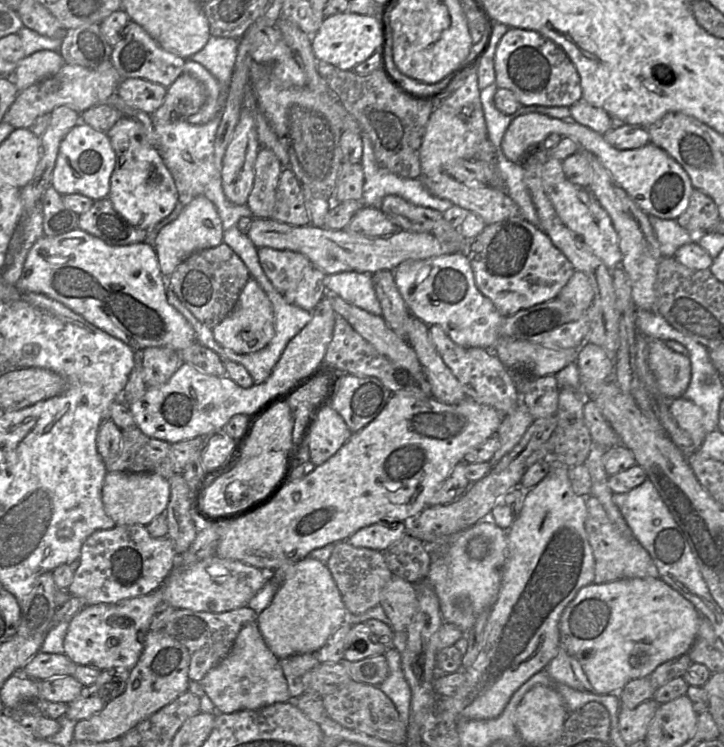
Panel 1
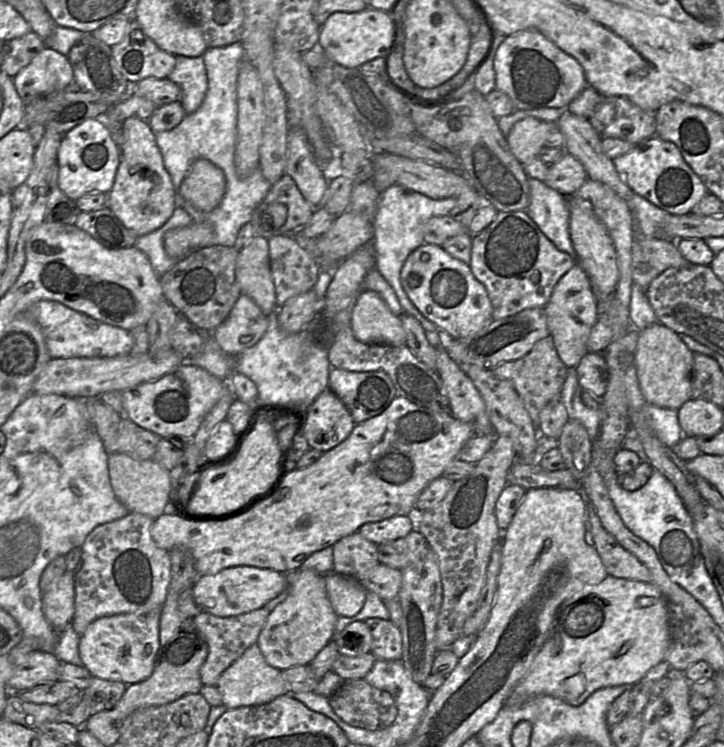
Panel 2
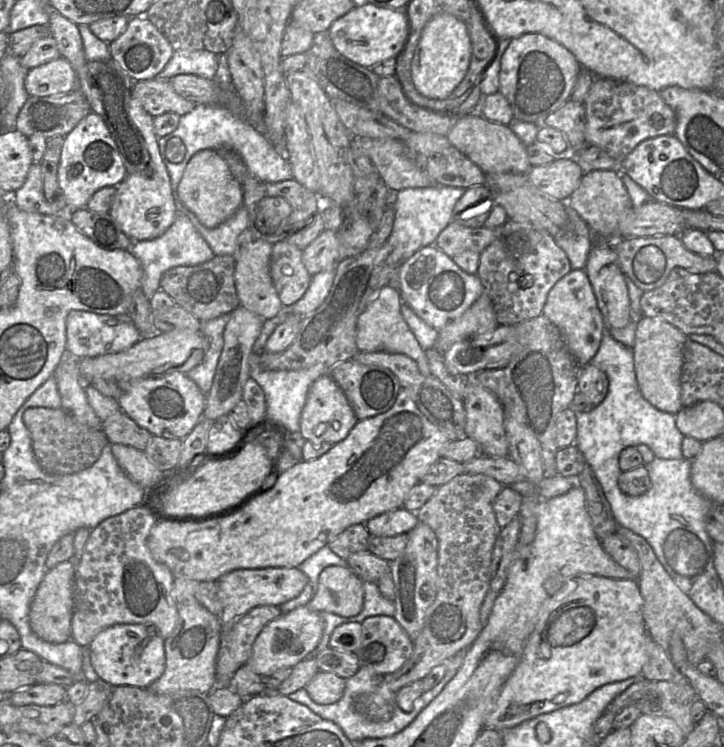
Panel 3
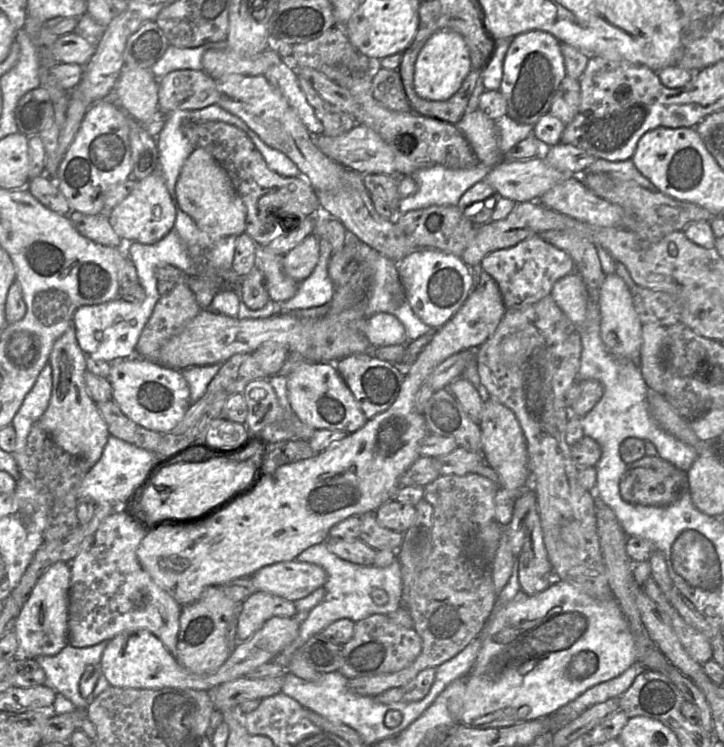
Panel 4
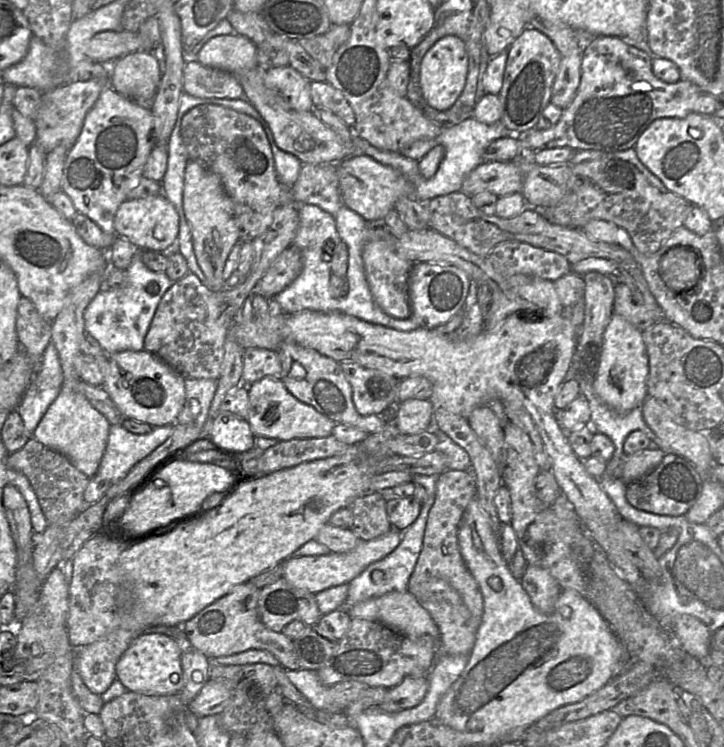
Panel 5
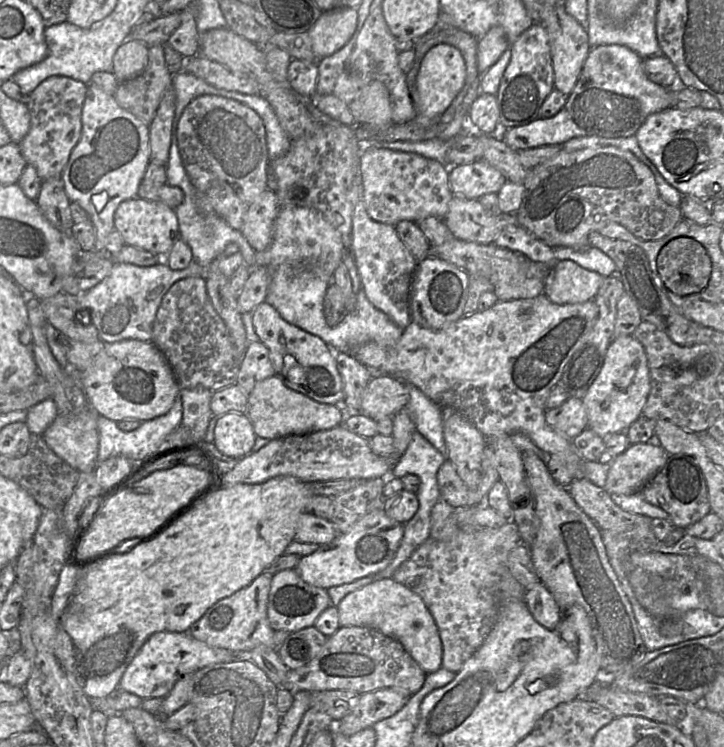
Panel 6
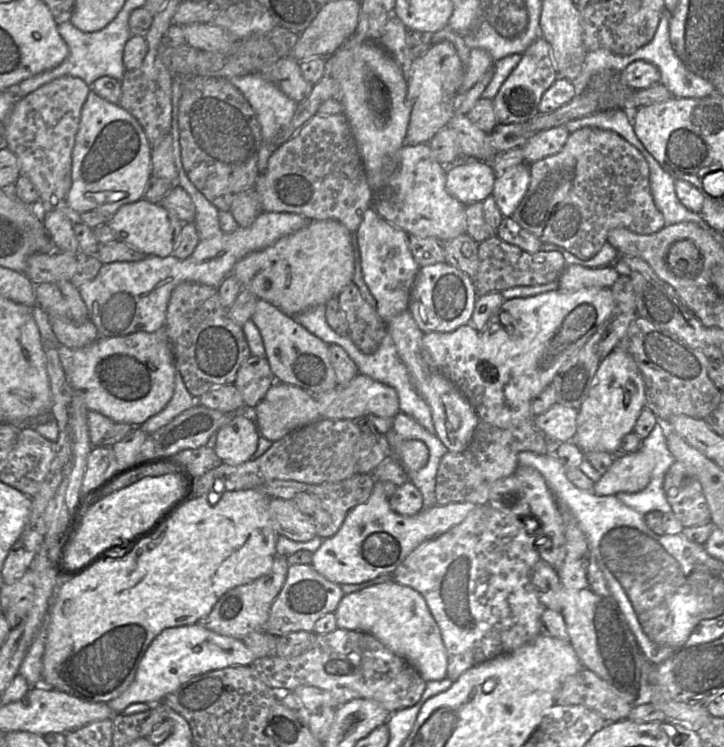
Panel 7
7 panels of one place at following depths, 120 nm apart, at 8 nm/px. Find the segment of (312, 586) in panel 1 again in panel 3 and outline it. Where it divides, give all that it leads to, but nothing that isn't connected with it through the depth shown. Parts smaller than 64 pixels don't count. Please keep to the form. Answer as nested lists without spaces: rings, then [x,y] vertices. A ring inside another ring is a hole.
[[[308,605],[298,607],[269,622],[257,636],[247,665],[259,676],[268,675],[282,668],[293,668],[314,655],[323,633],[319,612]]]

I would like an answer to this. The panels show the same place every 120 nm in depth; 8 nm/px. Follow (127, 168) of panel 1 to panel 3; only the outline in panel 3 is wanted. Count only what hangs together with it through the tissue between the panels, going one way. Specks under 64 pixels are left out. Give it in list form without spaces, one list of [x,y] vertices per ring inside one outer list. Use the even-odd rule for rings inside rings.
[[[131,97],[129,101],[128,113],[145,140],[150,154],[148,168],[151,169],[151,172],[128,174],[125,179],[116,186],[116,194],[109,213],[120,229],[132,241],[151,240],[161,236],[167,231],[173,224],[178,211],[175,206],[170,177],[160,153],[158,136],[154,130],[154,117],[142,107],[138,99],[133,97]]]

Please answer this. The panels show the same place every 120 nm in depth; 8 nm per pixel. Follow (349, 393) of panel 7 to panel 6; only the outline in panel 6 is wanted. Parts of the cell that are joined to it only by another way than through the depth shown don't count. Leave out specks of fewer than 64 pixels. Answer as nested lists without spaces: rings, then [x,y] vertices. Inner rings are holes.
[[[374,373],[361,398],[358,413],[378,421],[392,417],[409,401],[409,387],[405,382],[381,373]]]

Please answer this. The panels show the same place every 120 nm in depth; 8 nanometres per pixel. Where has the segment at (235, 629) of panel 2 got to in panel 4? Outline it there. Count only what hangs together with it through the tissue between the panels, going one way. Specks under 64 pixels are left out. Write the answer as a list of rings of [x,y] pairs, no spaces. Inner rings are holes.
[[[257,591],[241,604],[237,640],[244,642],[250,639],[267,620],[273,617],[291,618],[296,615],[297,610],[293,601]]]

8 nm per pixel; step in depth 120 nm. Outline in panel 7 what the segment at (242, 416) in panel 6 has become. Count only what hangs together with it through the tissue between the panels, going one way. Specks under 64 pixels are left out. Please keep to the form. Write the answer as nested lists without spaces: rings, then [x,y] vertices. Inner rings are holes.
[[[245,408],[217,431],[214,450],[223,463],[242,464],[252,459],[258,447],[259,435],[252,419],[252,409]]]

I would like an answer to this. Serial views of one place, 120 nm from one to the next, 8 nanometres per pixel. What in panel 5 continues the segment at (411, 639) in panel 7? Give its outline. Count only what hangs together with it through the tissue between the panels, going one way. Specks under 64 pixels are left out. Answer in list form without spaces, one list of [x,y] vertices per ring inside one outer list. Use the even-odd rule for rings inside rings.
[[[392,591],[346,609],[352,619],[379,622],[410,638],[429,635],[439,641],[439,629],[430,614],[408,591]]]

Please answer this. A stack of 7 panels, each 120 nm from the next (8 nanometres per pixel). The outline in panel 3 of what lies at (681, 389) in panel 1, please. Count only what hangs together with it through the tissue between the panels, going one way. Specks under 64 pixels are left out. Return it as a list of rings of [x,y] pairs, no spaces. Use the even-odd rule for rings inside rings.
[[[641,317],[637,321],[633,356],[639,389],[655,408],[676,415],[683,405],[680,400],[680,377],[686,336],[679,328],[661,318]]]

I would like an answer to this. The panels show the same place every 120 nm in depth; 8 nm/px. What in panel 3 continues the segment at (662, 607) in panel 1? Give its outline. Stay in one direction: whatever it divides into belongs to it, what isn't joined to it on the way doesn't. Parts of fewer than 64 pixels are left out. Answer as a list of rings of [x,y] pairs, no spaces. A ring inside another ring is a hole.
[[[579,574],[566,581],[541,607],[521,660],[502,686],[493,710],[486,717],[484,728],[497,731],[512,728],[540,714],[577,704],[605,684],[641,676],[648,660],[649,639],[643,604],[644,599],[636,580]]]

